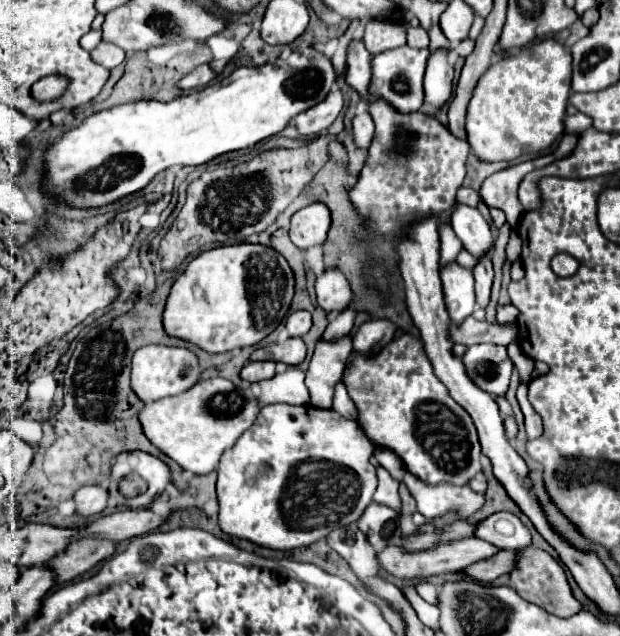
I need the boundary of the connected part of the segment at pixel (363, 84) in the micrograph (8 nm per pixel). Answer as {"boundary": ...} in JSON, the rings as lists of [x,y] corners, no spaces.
{"boundary":[[[352,40],[348,46],[348,72],[346,72],[346,82],[358,90],[362,98],[370,94],[370,64],[372,64],[372,54],[366,52],[364,42]]]}

